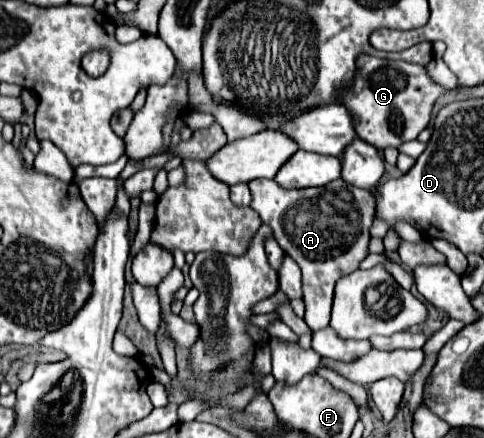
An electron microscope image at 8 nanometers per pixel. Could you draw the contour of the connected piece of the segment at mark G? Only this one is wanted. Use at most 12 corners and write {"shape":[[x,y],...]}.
{"shape":[[361,55],[345,93],[359,139],[417,139],[447,89],[423,65]]}

